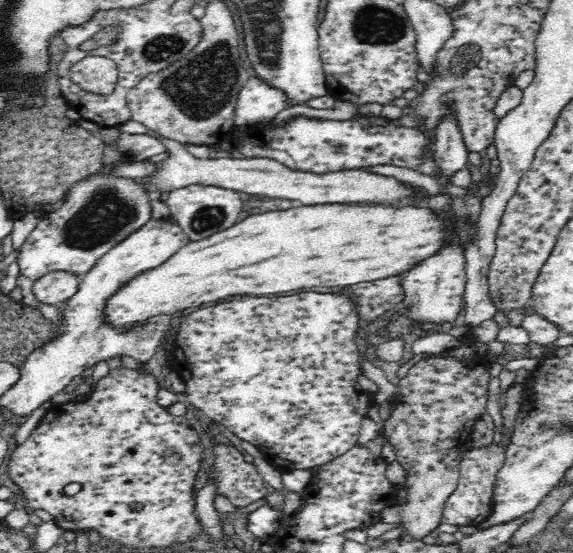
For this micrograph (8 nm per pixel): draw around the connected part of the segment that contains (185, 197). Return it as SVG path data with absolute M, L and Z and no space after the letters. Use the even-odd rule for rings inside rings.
M193 185L173 190L173 192L169 192L165 203L170 210L170 216L177 220L177 224L191 242L205 240L217 232L231 228L237 222L237 215L246 209L241 208L243 202L240 200L238 192L218 186Z

